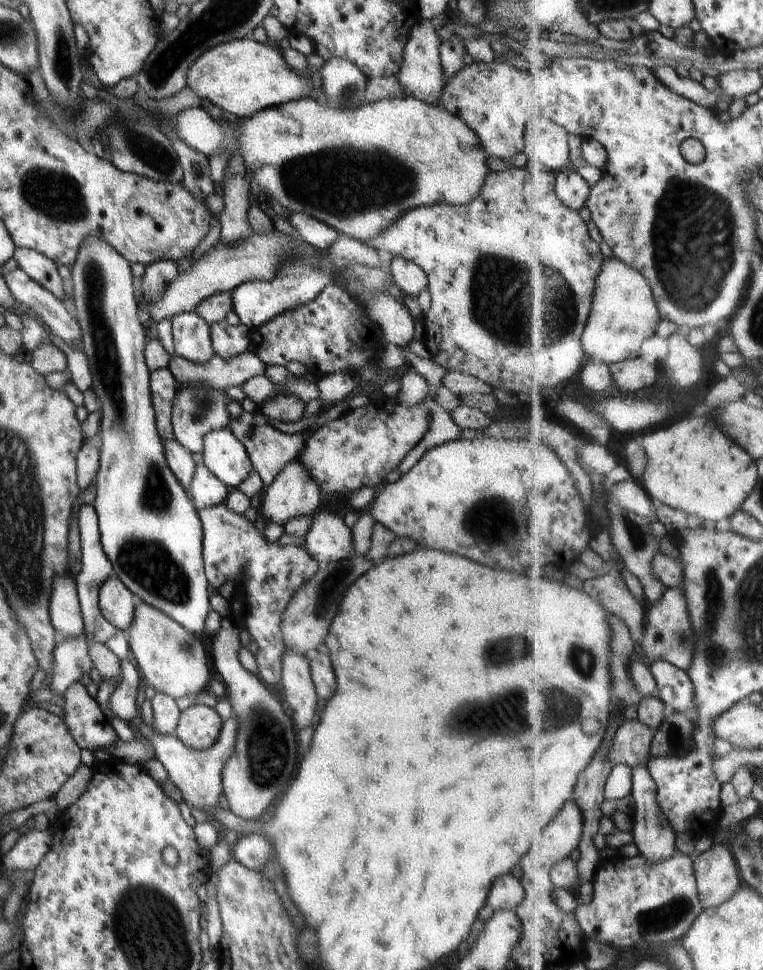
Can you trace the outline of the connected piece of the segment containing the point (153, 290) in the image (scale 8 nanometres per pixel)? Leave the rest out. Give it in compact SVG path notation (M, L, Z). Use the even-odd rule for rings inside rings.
M161 260L147 265L142 278L142 298L144 302L156 302L160 300L160 294L168 282L172 282L178 276L176 262Z

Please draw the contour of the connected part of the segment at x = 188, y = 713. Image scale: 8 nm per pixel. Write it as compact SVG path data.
M194 704L180 713L174 736L189 749L206 750L216 742L222 725L215 709Z

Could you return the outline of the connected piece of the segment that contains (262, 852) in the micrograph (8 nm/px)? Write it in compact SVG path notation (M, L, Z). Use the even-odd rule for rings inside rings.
M246 834L244 838L237 839L232 846L230 857L248 868L248 870L260 871L260 868L272 859L270 842L258 834Z

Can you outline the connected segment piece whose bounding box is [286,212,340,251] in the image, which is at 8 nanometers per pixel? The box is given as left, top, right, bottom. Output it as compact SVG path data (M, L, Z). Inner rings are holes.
M287 212L287 216L286 220L298 232L300 239L306 241L316 250L326 251L340 236L337 230L310 216L310 214Z

